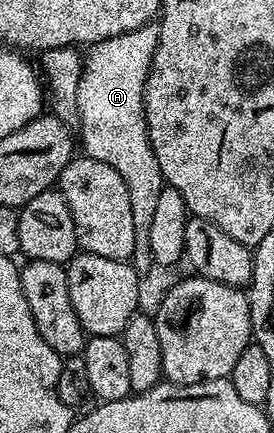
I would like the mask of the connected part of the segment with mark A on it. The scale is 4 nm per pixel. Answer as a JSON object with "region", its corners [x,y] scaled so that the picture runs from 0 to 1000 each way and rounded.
{"region":[[[551,51],[449,83],[325,104],[318,120],[328,122],[310,122],[299,143],[285,210],[296,349],[350,365],[350,374],[394,374],[394,383],[453,411],[482,467],[482,522],[496,522],[496,550],[518,568],[540,559],[540,531],[555,524],[569,467],[599,430],[569,356],[555,356],[526,263],[526,208],[573,95],[577,60]]]}

